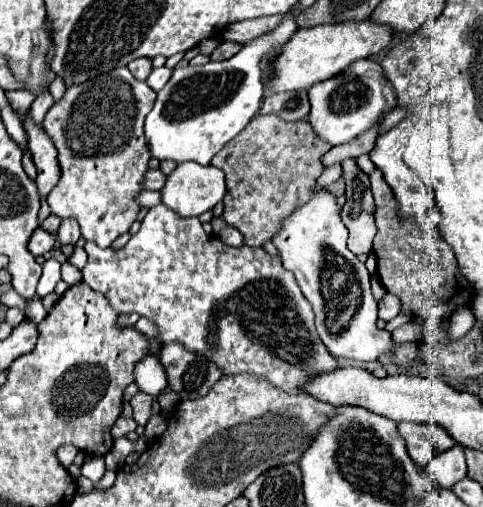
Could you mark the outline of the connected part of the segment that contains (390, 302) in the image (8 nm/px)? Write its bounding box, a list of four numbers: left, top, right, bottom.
[378,292,401,322]

